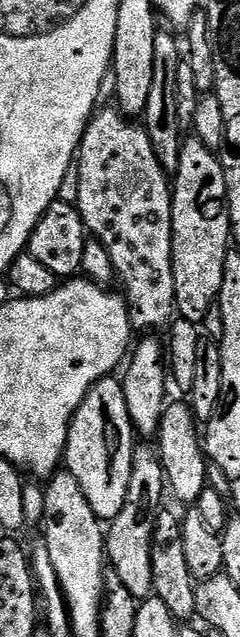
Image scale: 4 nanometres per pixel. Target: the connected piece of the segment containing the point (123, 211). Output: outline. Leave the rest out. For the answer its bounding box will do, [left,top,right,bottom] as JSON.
[75,104,177,332]

